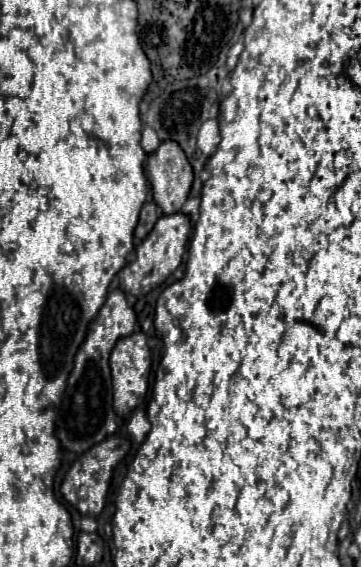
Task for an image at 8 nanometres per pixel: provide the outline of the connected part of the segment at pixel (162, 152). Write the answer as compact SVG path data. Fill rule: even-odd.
M160 142L160 146L146 158L146 176L152 184L154 202L162 212L180 212L192 186L192 166L184 150L176 142Z

